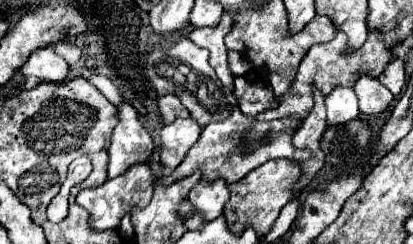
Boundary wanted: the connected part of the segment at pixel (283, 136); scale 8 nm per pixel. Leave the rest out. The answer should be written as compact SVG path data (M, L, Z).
M236 106L232 114L226 120L210 122L202 134L200 140L192 146L180 168L172 170L168 176L164 176L164 184L172 180L180 180L194 170L202 170L204 180L218 180L224 178L228 184L238 182L244 178L250 170L264 164L270 158L292 158L292 160L308 160L308 152L292 148L292 136L296 134L296 128L300 128L298 118L280 118L272 122L258 122L254 118L248 118L240 112Z

